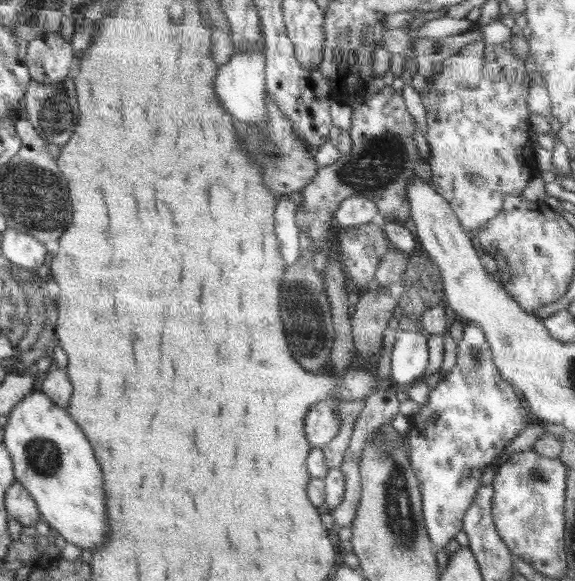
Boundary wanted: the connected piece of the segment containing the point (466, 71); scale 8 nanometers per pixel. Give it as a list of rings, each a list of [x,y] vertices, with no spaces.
[[[477,40],[462,46],[456,54],[442,60],[440,73],[433,78],[432,83],[428,85],[428,93],[425,99],[426,104],[426,120],[427,131],[426,139],[430,148],[430,159],[427,164],[433,167],[434,185],[438,185],[438,193],[442,195],[453,207],[453,212],[457,214],[461,224],[464,226],[466,233],[472,235],[478,233],[480,228],[486,227],[490,220],[500,215],[504,208],[507,196],[521,196],[520,191],[528,185],[530,177],[532,177],[532,167],[536,169],[536,161],[534,161],[534,148],[528,137],[528,104],[526,103],[526,95],[528,95],[528,83],[526,83],[526,71],[522,65],[522,59],[518,59],[514,49],[503,47],[502,43],[489,45],[484,40]]]

